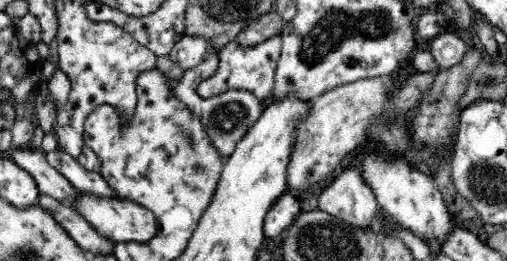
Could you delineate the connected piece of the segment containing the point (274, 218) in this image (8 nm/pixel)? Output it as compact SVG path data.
M293 192L284 193L265 215L263 232L266 238L276 238L289 225L294 223L300 213L300 202Z

